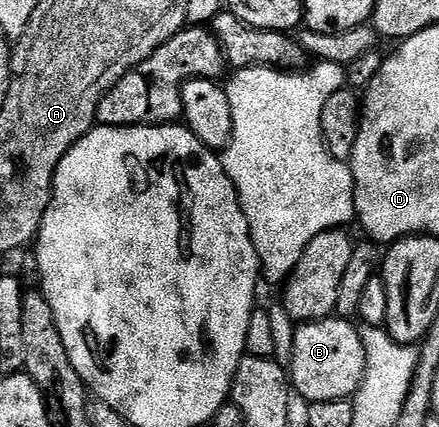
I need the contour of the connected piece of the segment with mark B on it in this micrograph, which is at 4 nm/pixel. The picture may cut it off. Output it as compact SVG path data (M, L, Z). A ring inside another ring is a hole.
M337 316L322 318L319 322L303 322L295 329L288 361L289 385L293 393L306 398L307 403L353 399L366 367L359 327L353 321Z

